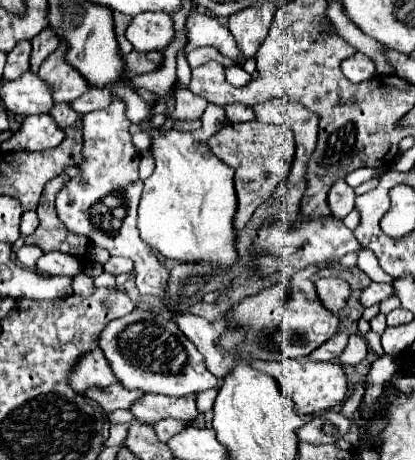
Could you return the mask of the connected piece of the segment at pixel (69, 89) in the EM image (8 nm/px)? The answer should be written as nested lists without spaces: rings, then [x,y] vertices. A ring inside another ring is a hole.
[[[63,41],[59,49],[41,63],[39,69],[41,79],[45,79],[53,87],[53,99],[57,99],[59,103],[71,103],[91,89],[87,79],[79,75],[79,71],[65,61],[67,49],[69,47]]]

